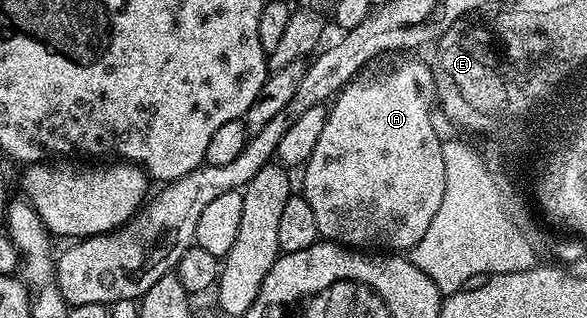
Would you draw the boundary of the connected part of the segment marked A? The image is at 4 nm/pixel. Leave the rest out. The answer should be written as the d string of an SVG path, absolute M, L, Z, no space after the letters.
M409 59L394 71L374 79L365 73L341 88L332 100L323 133L319 133L319 141L315 141L315 149L303 165L303 194L315 213L317 234L322 240L340 243L350 249L405 253L420 241L423 233L427 233L440 203L438 198L431 197L431 171L441 165L437 141L429 124L432 89L428 68L428 62L416 63Z

